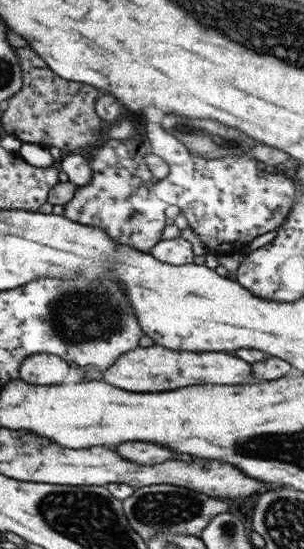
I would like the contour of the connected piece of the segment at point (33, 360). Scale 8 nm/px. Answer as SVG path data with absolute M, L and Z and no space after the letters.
M35 353L23 360L20 381L31 385L63 384L69 373L68 362L51 353Z

